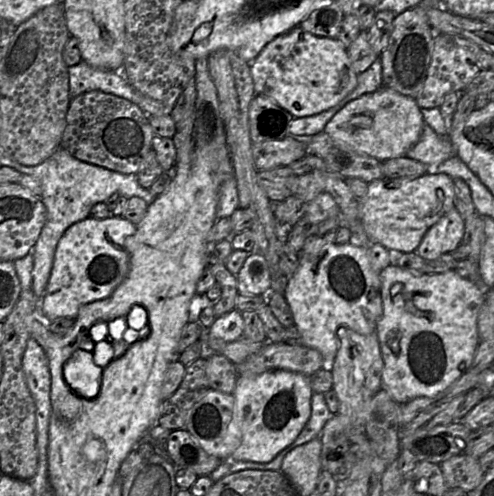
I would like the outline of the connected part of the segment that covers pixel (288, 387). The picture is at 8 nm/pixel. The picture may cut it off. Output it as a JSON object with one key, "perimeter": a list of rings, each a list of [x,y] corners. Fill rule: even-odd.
{"perimeter":[[[273,370],[252,376],[239,376],[234,396],[234,422],[241,434],[241,444],[231,455],[232,461],[268,463],[282,450],[291,445],[306,426],[312,410],[313,390],[309,376],[286,371]]]}

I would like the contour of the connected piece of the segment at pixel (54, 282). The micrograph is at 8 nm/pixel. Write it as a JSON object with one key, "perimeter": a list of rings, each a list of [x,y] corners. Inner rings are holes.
{"perimeter":[[[113,215],[104,219],[89,216],[72,224],[56,247],[49,280],[40,300],[41,317],[46,322],[58,317],[75,320],[81,306],[109,297],[128,273],[129,253],[125,242],[136,229],[129,220]]]}

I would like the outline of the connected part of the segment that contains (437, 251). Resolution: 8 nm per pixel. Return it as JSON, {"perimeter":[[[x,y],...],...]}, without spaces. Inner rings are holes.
{"perimeter":[[[454,207],[428,229],[416,253],[426,261],[451,253],[462,243],[464,231],[465,220]]]}

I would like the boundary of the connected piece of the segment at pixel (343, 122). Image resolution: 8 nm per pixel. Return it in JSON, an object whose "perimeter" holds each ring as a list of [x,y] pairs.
{"perimeter":[[[382,86],[345,105],[329,120],[323,132],[360,155],[384,162],[405,156],[419,141],[424,124],[416,99]]]}

